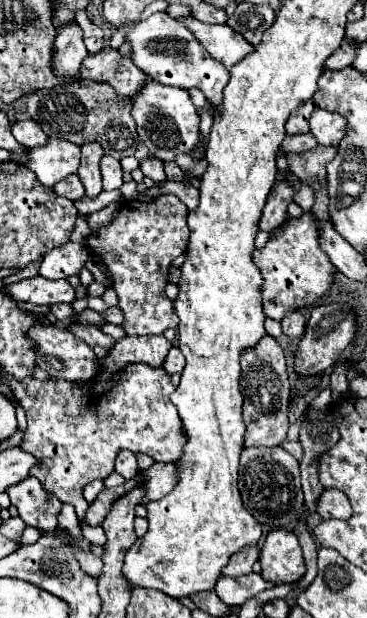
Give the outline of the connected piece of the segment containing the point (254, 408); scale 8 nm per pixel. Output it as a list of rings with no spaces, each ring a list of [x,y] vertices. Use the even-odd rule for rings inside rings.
[[[266,335],[254,349],[242,357],[242,395],[244,395],[244,421],[246,421],[246,447],[276,447],[288,433],[288,399],[290,383],[284,369],[284,353],[274,337]]]

